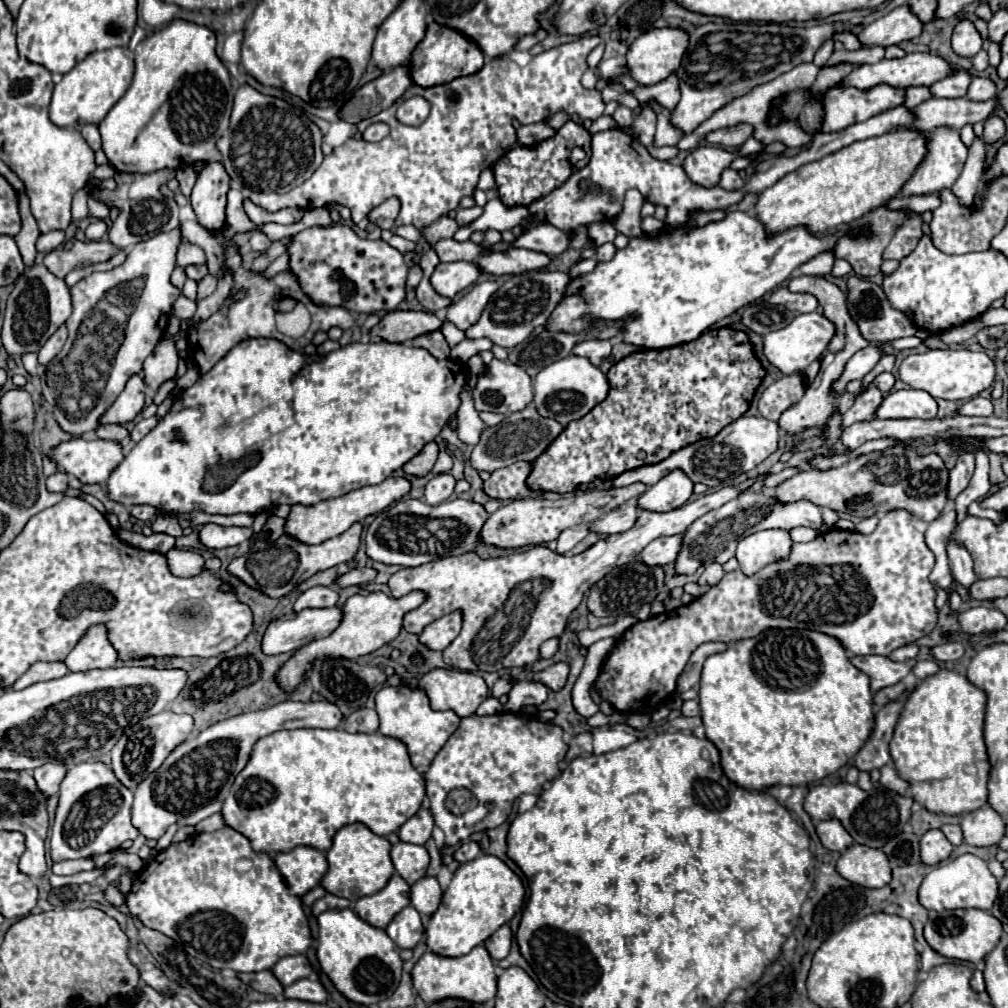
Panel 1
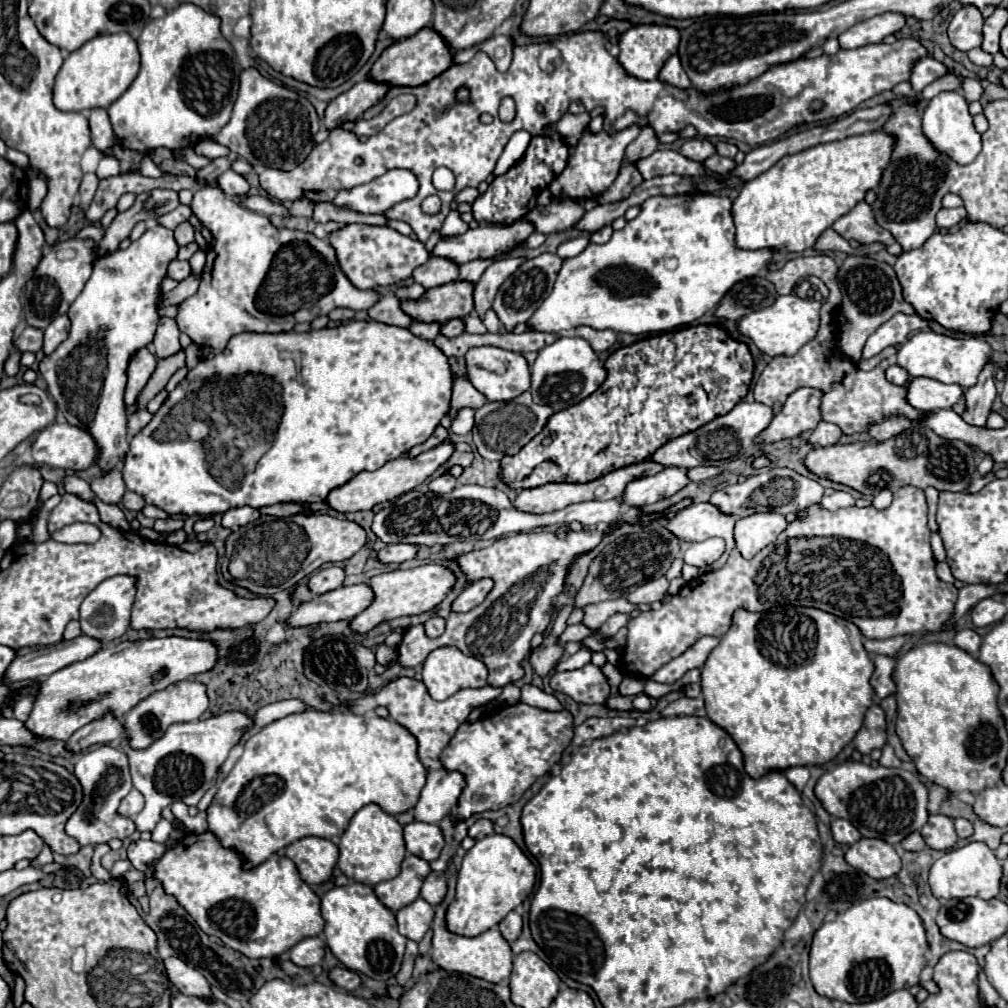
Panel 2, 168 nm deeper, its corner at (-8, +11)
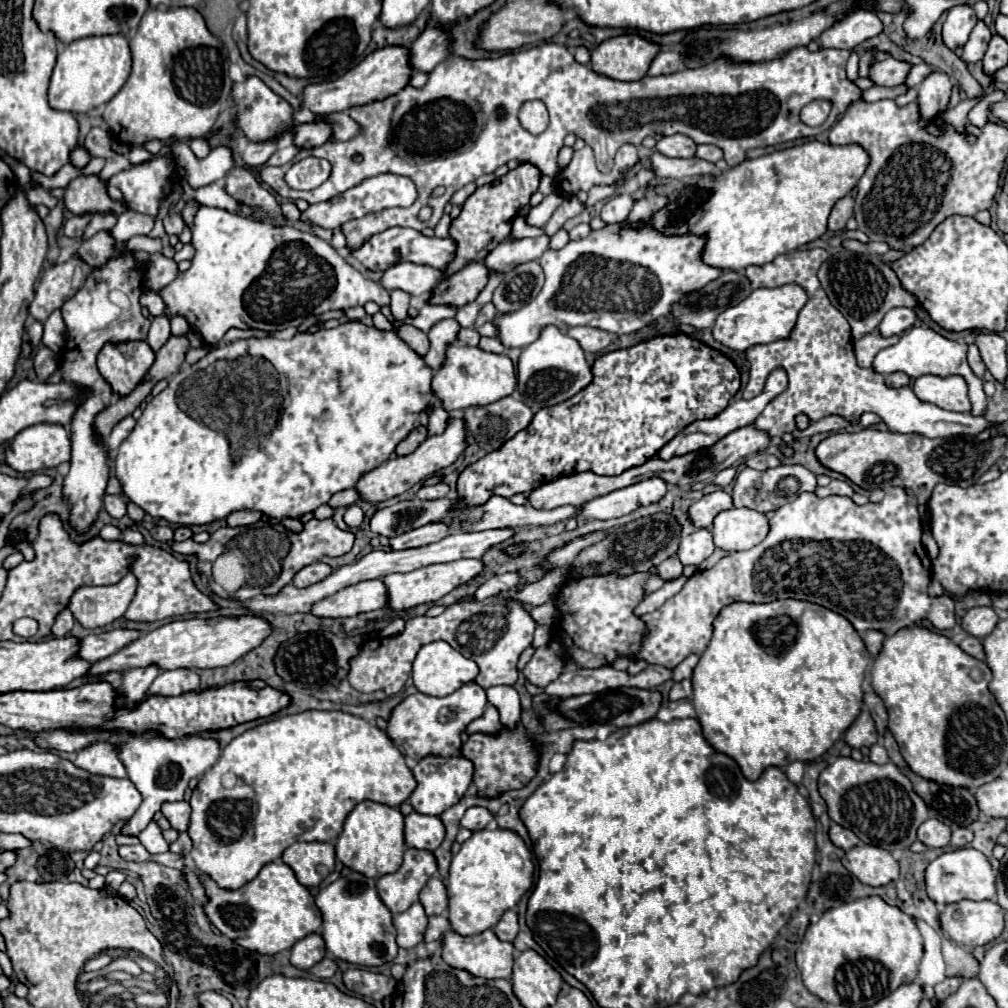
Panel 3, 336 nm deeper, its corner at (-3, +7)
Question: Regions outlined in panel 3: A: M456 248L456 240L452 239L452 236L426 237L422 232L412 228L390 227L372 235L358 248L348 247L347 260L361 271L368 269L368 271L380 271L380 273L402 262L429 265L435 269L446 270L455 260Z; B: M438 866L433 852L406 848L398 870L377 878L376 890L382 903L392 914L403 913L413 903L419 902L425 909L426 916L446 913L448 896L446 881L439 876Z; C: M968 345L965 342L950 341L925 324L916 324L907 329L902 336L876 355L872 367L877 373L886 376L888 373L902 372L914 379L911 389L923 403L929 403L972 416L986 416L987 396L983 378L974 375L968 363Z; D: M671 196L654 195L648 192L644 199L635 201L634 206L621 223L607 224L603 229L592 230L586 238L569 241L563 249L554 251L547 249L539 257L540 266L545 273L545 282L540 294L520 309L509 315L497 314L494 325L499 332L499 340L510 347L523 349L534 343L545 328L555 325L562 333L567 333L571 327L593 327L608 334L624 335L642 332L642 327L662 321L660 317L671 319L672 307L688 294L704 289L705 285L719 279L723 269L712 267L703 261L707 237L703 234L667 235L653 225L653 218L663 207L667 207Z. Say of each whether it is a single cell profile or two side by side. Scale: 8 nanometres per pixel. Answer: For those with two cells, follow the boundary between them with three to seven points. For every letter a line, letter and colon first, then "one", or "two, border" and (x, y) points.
A: one
B: two, border (437, 873), (419, 890), (419, 901)
C: two, border (915, 380), (923, 374), (960, 376), (966, 383), (969, 412)
D: one

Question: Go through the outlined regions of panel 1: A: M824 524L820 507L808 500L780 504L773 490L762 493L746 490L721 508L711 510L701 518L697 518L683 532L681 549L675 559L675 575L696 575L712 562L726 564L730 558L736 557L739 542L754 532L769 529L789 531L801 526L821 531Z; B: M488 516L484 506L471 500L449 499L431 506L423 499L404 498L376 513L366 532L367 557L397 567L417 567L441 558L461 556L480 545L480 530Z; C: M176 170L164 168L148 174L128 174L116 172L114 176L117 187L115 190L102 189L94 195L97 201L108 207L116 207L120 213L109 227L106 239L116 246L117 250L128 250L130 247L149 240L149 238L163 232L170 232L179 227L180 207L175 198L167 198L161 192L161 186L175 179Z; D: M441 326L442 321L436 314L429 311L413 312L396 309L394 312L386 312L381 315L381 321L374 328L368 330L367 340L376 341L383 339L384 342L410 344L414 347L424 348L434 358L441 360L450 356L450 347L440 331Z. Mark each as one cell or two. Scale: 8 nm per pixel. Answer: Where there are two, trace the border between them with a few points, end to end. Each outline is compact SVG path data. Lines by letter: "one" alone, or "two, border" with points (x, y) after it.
A: one
B: one
C: one
D: two, border (439, 330), (417, 335), (409, 343)

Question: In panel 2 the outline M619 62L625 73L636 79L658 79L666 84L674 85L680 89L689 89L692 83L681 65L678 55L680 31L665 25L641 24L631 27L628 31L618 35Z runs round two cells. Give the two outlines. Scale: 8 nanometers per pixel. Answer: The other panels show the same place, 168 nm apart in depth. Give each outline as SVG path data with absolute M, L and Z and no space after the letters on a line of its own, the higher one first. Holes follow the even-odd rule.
M641 24L631 27L628 31L618 35L619 62L625 73L636 79L658 79L659 71L671 55L678 54L680 31L665 25Z
M678 54L671 55L665 61L661 71L659 71L658 78L664 83L674 85L680 89L689 89L689 86L692 86L689 76L681 65Z

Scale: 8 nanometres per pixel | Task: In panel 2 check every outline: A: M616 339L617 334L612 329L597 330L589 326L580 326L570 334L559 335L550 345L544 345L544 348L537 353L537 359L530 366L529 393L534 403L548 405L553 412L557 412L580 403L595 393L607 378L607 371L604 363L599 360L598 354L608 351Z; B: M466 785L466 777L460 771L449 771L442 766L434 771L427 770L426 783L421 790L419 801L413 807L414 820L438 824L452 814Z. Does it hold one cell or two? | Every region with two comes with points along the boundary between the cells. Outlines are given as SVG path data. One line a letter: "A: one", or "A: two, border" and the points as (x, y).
A: two, border (570, 334), (581, 336), (597, 354)
B: one

